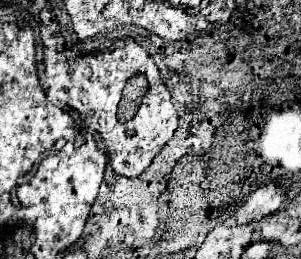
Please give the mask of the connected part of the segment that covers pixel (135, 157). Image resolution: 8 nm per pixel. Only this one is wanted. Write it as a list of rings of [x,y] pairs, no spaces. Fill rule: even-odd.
[[[43,38],[43,48],[45,60],[49,60],[49,80],[43,84],[47,98],[51,102],[65,102],[85,118],[89,134],[95,136],[97,146],[107,154],[115,174],[127,178],[139,176],[177,130],[177,110],[171,104],[171,94],[161,82],[151,56],[135,40],[125,40],[121,48],[81,54],[73,44],[69,46],[65,38]],[[135,74],[147,76],[149,88],[135,118],[123,124],[117,120],[115,112],[127,80]]]

